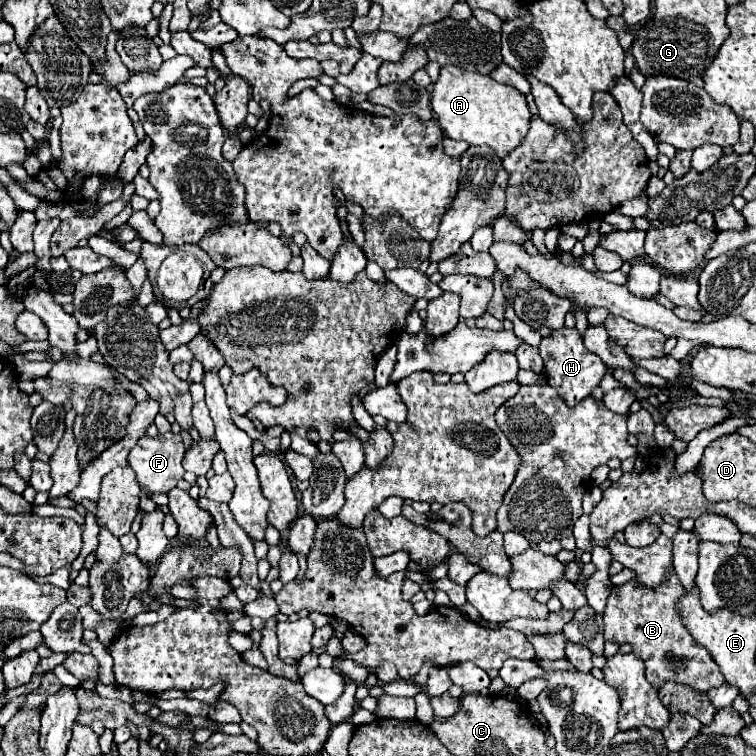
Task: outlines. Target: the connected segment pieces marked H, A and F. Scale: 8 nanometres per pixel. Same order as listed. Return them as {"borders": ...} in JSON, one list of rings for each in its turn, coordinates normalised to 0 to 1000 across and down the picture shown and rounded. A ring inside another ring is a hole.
{"borders":[[[[747,433],[745,438],[731,438],[729,446],[721,446],[716,451],[713,467],[721,478],[721,493],[724,493],[726,509],[734,512],[739,525],[755,538],[763,536],[769,528],[779,525],[803,493],[803,483],[787,467],[776,464],[776,459],[771,456],[771,448],[769,448],[763,435]]],[[[586,89],[570,123],[570,142],[591,181],[612,184],[620,192],[647,192],[663,210],[673,205],[697,179],[702,149],[684,118],[657,110],[634,97]]],[[[239,575],[187,578],[171,599],[171,615],[189,647],[197,652],[224,652],[245,626],[239,615],[242,602],[245,591]]]]}

